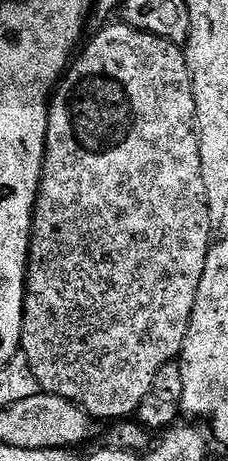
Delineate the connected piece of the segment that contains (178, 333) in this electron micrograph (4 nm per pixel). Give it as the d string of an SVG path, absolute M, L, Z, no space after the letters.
M120 21L113 22L105 25L110 27L103 28L89 44L86 42L80 48L81 56L79 51L49 100L45 159L41 162L41 183L37 186L37 200L33 205L33 227L29 230L29 255L23 280L25 307L21 311L19 351L25 356L27 365L31 365L34 384L44 394L58 395L77 404L94 420L121 421L136 412L155 379L155 373L180 356L209 252L211 224L201 172L193 86L184 50L163 37L155 37L150 31L140 31Z

